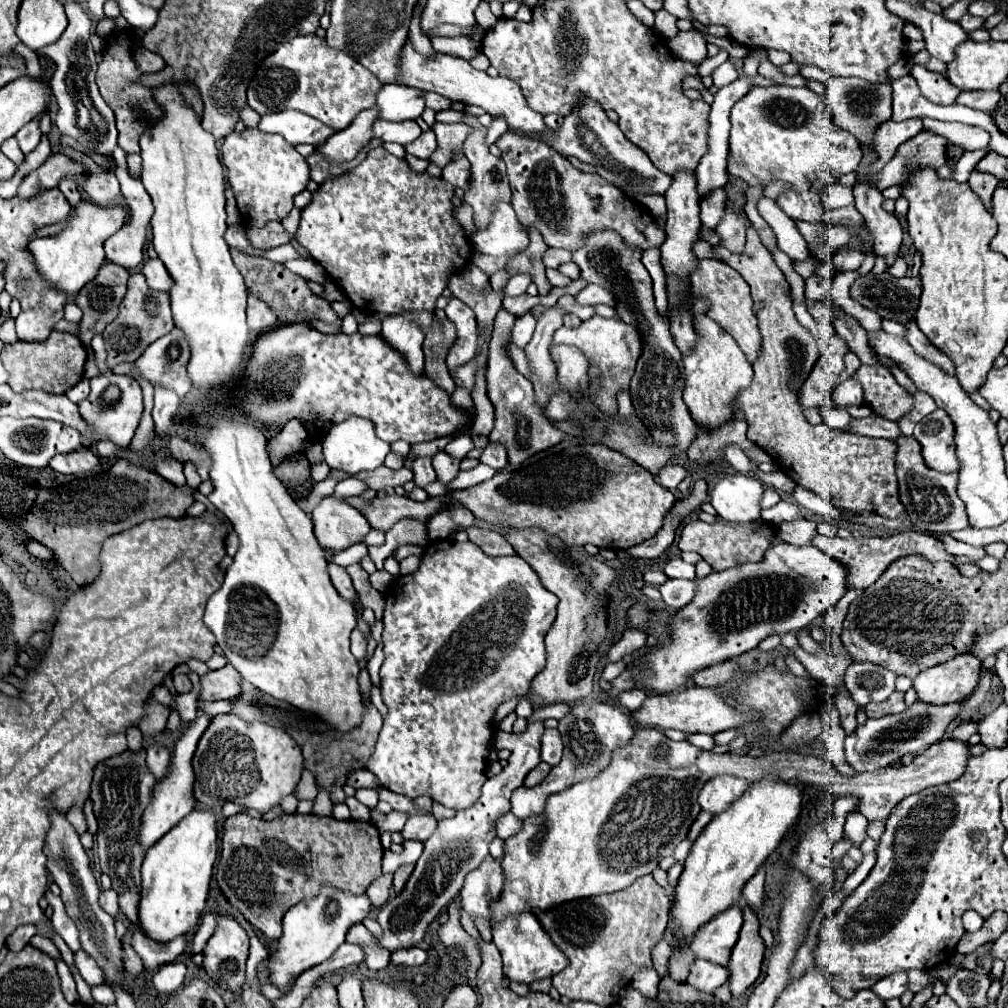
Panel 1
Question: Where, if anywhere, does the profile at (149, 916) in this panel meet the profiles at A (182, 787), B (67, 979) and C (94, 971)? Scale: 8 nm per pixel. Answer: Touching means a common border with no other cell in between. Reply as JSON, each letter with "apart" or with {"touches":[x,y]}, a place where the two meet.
{"A":{"touches":[170,828]},"B":"apart","C":"apart"}

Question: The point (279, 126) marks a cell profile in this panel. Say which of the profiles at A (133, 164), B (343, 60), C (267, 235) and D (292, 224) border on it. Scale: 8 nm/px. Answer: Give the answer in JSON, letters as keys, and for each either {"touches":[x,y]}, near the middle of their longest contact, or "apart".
{"A":"apart","B":{"touches":[304,113]},"C":"apart","D":"apart"}

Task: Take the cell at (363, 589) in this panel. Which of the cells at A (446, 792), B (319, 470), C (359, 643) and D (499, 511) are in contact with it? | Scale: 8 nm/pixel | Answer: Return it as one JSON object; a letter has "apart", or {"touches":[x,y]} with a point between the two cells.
{"A":{"touches":[384,606]},"B":"apart","C":"apart","D":"apart"}

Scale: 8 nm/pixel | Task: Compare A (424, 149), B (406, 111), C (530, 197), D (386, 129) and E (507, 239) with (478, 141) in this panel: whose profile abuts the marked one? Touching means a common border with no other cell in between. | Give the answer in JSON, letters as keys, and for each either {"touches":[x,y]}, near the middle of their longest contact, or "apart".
{"A":"apart","B":"apart","C":{"touches":[507,178]},"D":"apart","E":{"touches":[492,214]}}

